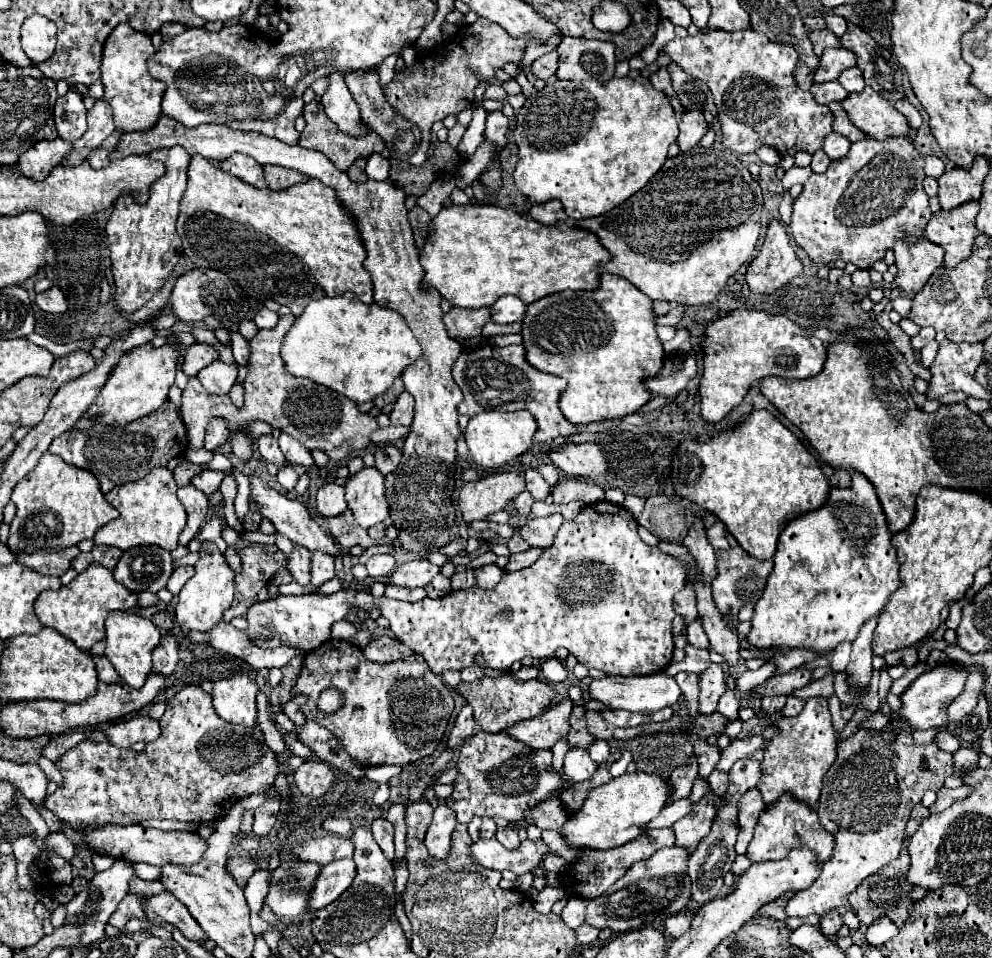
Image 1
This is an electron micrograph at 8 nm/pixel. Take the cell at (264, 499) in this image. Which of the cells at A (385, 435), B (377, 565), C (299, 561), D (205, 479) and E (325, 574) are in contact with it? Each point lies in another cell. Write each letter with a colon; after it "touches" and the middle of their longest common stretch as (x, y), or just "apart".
A: apart
B: apart
C: touches (303, 547)
D: apart
E: touches (323, 551)

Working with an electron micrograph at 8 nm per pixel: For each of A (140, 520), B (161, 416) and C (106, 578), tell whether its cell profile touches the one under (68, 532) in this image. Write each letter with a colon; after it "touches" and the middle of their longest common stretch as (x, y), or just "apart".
A: touches (111, 520)
B: touches (80, 468)
C: apart

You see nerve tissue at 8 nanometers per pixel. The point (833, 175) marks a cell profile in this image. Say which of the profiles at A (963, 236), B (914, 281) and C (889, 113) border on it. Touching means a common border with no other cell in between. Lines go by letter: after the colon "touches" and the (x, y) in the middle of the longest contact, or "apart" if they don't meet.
A: touches (926, 223)
B: touches (900, 237)
C: touches (887, 136)

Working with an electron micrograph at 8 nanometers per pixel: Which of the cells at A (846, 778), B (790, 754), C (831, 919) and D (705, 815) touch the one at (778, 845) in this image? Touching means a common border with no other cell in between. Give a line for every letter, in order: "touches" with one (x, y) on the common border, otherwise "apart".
A: touches (828, 832)
B: touches (795, 797)
C: apart
D: apart

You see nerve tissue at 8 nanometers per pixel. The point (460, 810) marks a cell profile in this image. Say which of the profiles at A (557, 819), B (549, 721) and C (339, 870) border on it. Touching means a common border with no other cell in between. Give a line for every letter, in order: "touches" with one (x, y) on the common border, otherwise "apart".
A: touches (531, 806)
B: touches (524, 743)
C: apart

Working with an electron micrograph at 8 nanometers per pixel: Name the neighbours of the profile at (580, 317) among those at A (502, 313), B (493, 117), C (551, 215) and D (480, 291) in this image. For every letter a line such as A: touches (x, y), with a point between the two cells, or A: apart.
A: touches (524, 313)
B: apart
C: apart
D: touches (567, 290)

